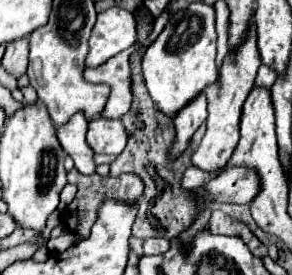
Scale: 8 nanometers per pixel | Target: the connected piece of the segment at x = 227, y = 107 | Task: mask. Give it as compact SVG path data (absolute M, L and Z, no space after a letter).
M254 25L250 27L246 39L242 41L242 47L238 47L238 51L232 51L226 59L224 65L220 69L220 81L216 81L214 87L206 87L206 97L208 97L208 129L198 145L198 149L192 155L192 165L214 173L222 167L228 165L238 141L240 141L240 115L242 115L242 103L246 101L246 95L250 93L250 89L254 87L254 79L256 79L256 71L260 67L260 59L258 59L258 49L256 49L256 39L254 39Z

